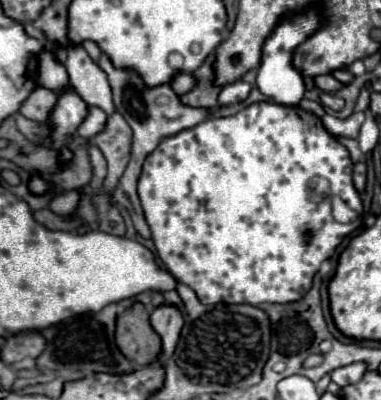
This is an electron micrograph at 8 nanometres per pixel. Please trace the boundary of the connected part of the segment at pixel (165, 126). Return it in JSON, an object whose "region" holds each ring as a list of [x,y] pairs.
{"region":[[[103,53],[101,59],[99,59],[99,67],[109,75],[109,83],[111,83],[111,89],[113,89],[113,103],[115,103],[115,109],[125,117],[125,121],[131,125],[133,129],[133,147],[131,147],[131,161],[123,173],[123,177],[119,179],[117,187],[115,187],[115,193],[113,193],[113,203],[125,207],[133,219],[133,225],[137,229],[137,233],[143,237],[143,239],[149,239],[151,237],[151,231],[149,231],[149,225],[143,217],[143,209],[141,209],[141,203],[139,203],[139,197],[137,197],[137,181],[139,181],[139,175],[141,175],[141,167],[143,167],[143,161],[145,157],[155,149],[155,145],[169,137],[169,135],[175,135],[183,129],[189,129],[189,127],[195,127],[199,125],[203,119],[207,119],[207,109],[191,109],[191,107],[185,107],[179,97],[175,95],[175,91],[171,89],[171,85],[157,85],[157,87],[147,87],[141,79],[139,73],[135,73],[133,69],[119,69],[111,63],[111,59]]]}

